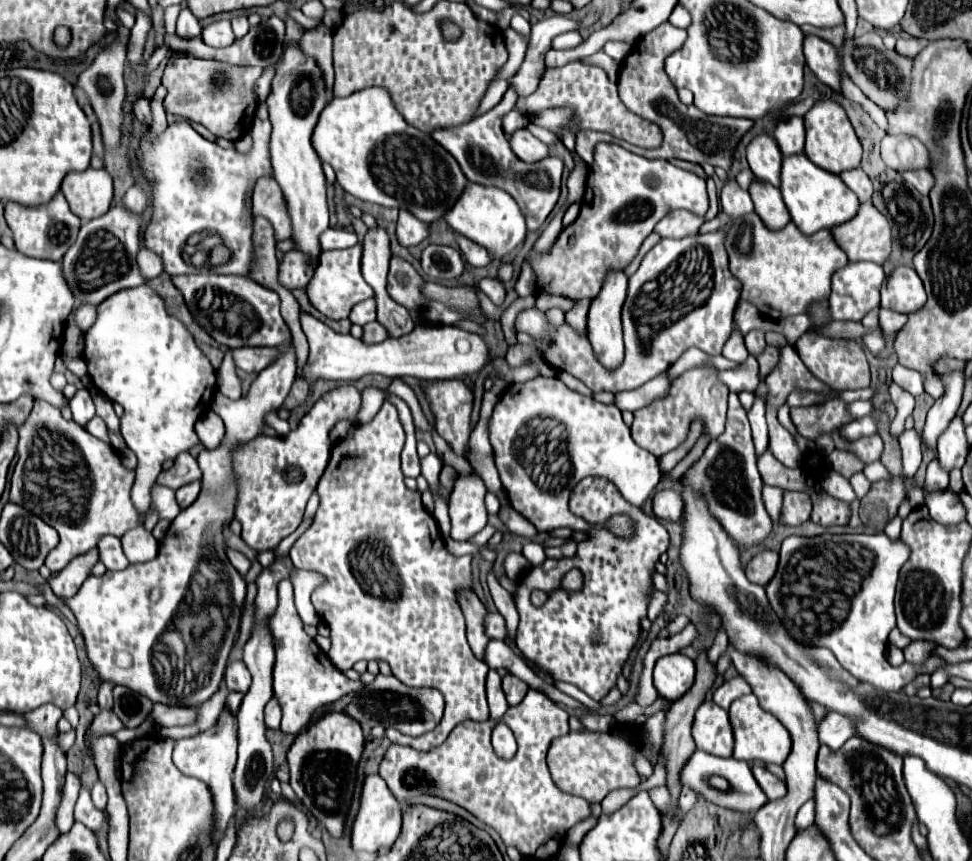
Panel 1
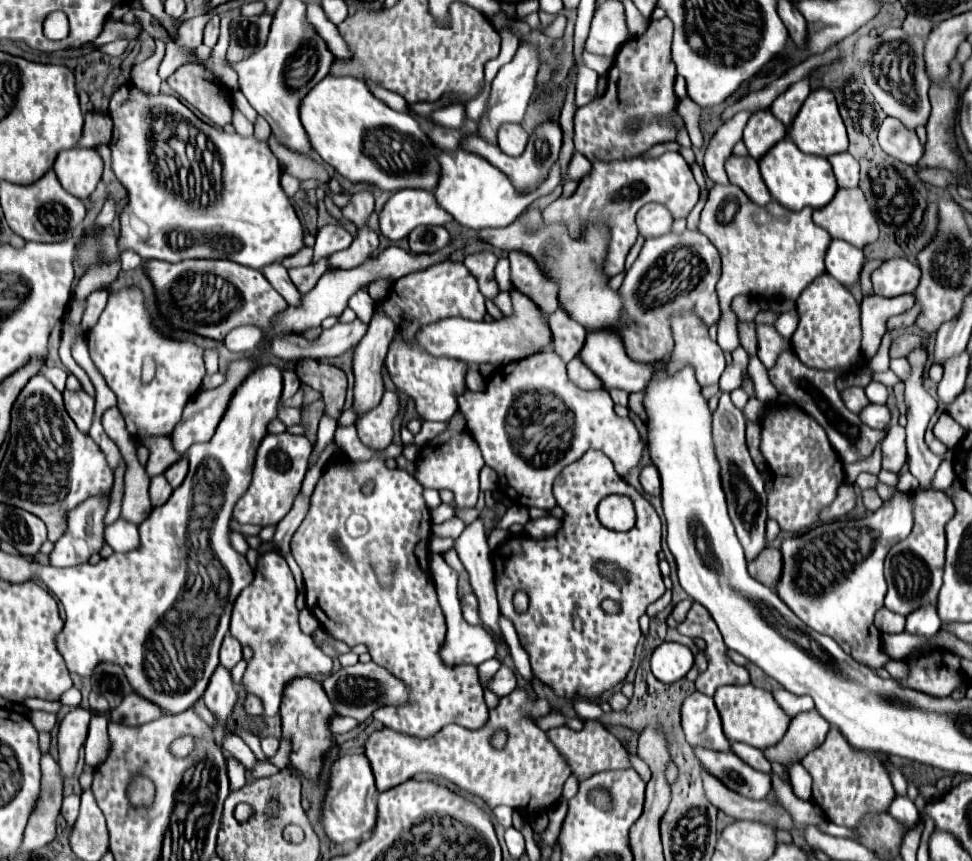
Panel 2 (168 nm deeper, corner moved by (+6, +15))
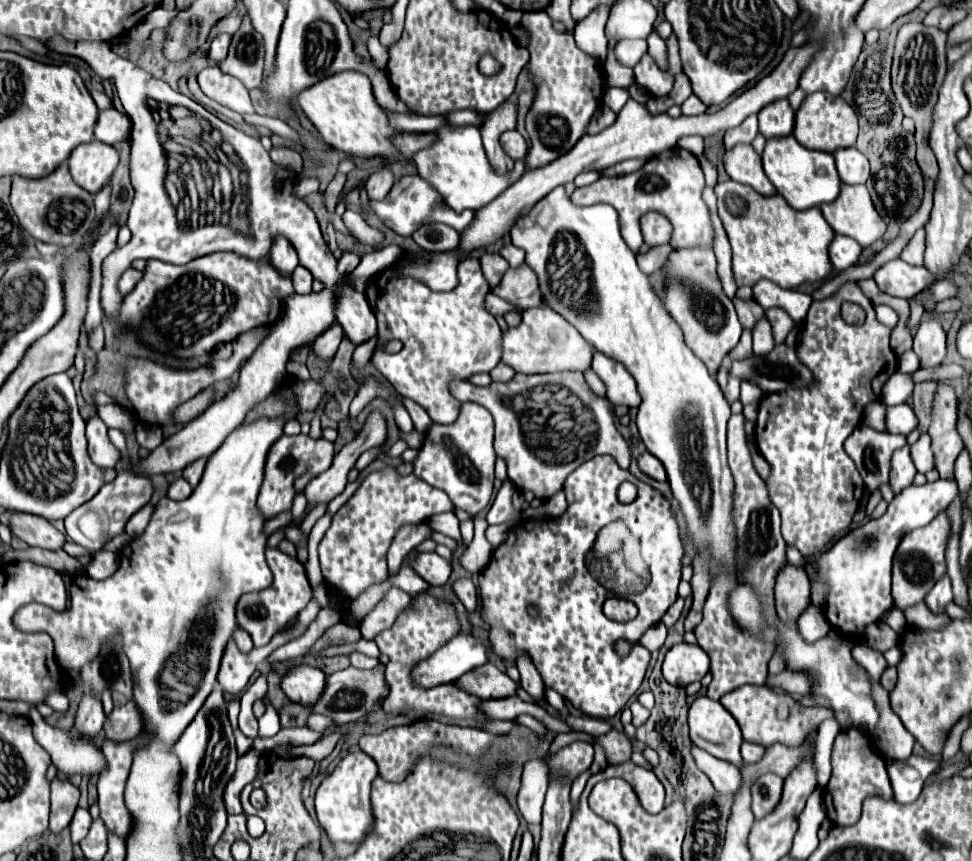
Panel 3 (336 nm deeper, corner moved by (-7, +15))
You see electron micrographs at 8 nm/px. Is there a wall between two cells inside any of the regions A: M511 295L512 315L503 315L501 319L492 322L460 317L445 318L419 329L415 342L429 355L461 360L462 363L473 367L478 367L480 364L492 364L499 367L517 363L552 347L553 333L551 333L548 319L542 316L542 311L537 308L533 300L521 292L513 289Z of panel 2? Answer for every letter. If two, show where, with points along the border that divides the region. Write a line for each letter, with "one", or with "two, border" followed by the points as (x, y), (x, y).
A: one

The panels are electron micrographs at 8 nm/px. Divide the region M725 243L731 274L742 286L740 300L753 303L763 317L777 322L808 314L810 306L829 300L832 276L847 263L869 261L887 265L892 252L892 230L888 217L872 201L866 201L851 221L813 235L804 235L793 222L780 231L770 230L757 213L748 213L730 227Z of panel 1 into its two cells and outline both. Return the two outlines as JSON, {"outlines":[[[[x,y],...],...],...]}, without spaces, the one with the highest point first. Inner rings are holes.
{"outlines":[[[[872,201],[862,202],[854,219],[830,229],[837,245],[846,251],[850,262],[869,261],[885,266],[892,252],[892,230],[888,217],[879,212]]],[[[755,212],[734,222],[725,243],[731,274],[742,286],[740,300],[753,303],[773,322],[808,314],[810,306],[829,300],[833,274],[850,263],[830,230],[804,235],[793,222],[780,231],[770,230]]]]}

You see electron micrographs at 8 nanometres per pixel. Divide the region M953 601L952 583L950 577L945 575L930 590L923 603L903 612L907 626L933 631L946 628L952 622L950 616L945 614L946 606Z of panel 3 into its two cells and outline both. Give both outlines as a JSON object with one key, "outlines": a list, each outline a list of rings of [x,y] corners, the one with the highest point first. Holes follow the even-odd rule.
{"outlines":[[[[945,575],[938,580],[925,598],[925,604],[933,615],[945,615],[946,606],[954,601],[954,593],[950,577]]],[[[925,602],[908,608],[903,613],[906,617],[907,626],[915,626],[915,628],[922,630],[942,630],[952,622],[948,614],[933,615],[933,612],[926,607]]]]}

